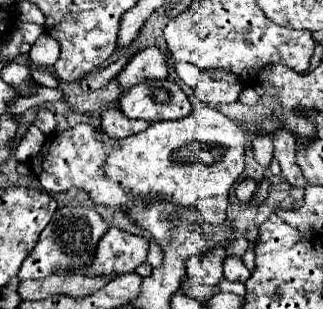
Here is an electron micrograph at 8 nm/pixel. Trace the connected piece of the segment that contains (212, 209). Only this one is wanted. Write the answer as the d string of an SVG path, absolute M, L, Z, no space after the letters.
M199 108L179 120L155 122L145 132L129 136L125 140L113 140L101 128L95 128L91 124L77 124L75 128L69 128L65 132L49 134L41 152L31 158L29 166L47 194L65 192L77 186L89 192L95 202L121 210L125 210L129 202L139 198L139 194L145 198L169 198L175 200L175 204L181 208L197 206L207 222L219 224L225 220L229 192L245 170L247 136L249 134L245 124L237 124L215 108Z

